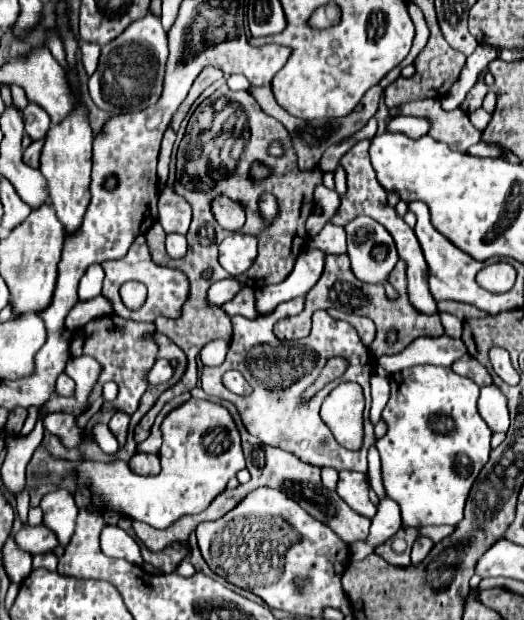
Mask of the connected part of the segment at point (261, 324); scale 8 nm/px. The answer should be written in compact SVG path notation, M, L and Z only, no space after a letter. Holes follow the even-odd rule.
M293 298L289 302L279 304L273 312L259 316L255 320L232 317L233 335L227 358L217 368L203 368L201 388L209 396L217 396L217 398L225 398L225 400L233 402L241 414L241 420L245 424L247 432L251 436L257 436L261 442L283 448L283 450L295 454L299 460L319 466L319 468L329 466L329 468L335 468L337 472L341 472L341 470L367 472L367 448L375 442L373 424L369 422L372 402L369 378L373 374L373 358L369 356L369 350L361 344L355 328L347 322L333 320L325 310L317 310L313 314L313 328L307 338L301 338L299 342L291 340L291 344L285 340L279 340L273 334L275 322L283 316L299 314L303 310L303 302L305 302L305 298ZM335 356L345 358L349 362L345 374L341 378L329 382L321 392L317 392L309 400L305 400L303 392L307 390L307 386L311 386L317 380L317 376L323 370L323 366L327 364L327 360L335 358ZM227 370L239 370L243 374L243 378L249 382L249 386L253 388L253 392L247 396L239 396L239 394L233 394L231 390L227 390L221 380ZM345 380L361 382L363 394L365 394L363 413L365 436L363 446L359 450L345 450L341 444L337 444L337 440L331 436L329 428L325 426L325 422L319 416L319 406L321 406L325 394L329 394L329 390L333 390L333 386L337 386L337 382L345 382Z

